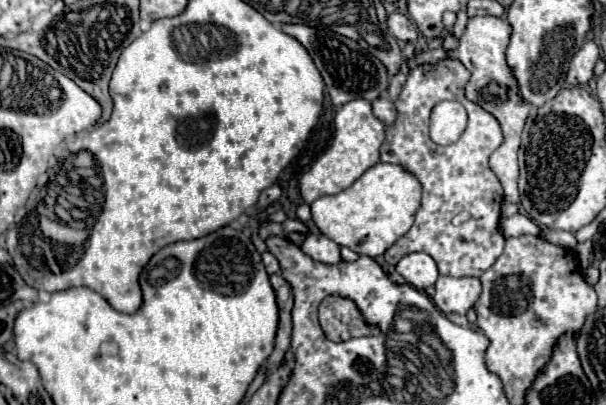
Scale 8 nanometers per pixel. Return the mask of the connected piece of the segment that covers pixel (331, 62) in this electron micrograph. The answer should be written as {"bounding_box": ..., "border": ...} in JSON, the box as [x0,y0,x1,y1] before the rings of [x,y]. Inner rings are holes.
{"bounding_box":[282,25,388,107],"border":[[[284,25],[282,31],[294,39],[298,39],[306,47],[306,51],[314,59],[314,63],[326,83],[328,95],[336,107],[344,105],[352,99],[358,99],[358,97],[362,97],[366,101],[374,101],[388,89],[386,67],[374,55],[362,51],[360,43],[356,43],[348,37],[342,37],[338,33],[332,33],[330,29],[314,29],[314,27],[306,27],[306,25]]]}

